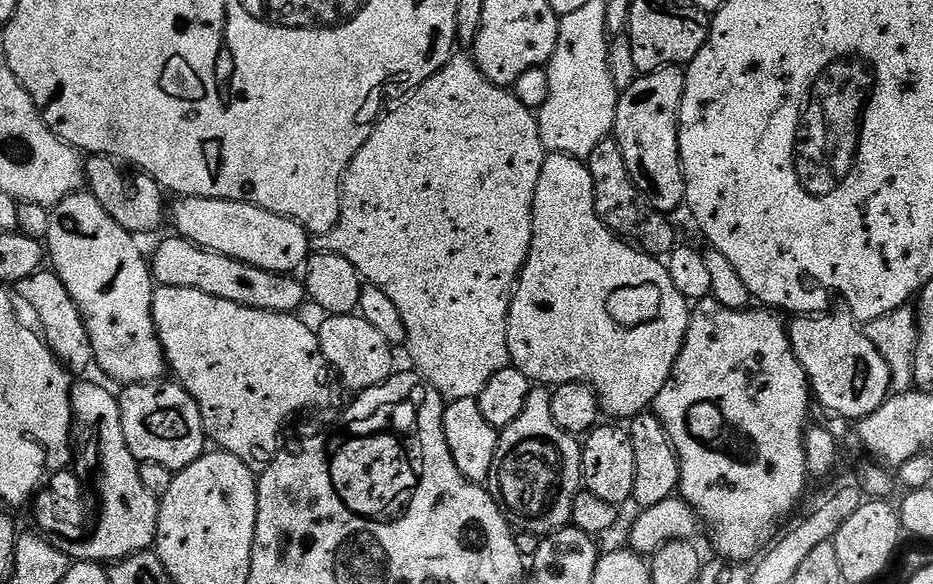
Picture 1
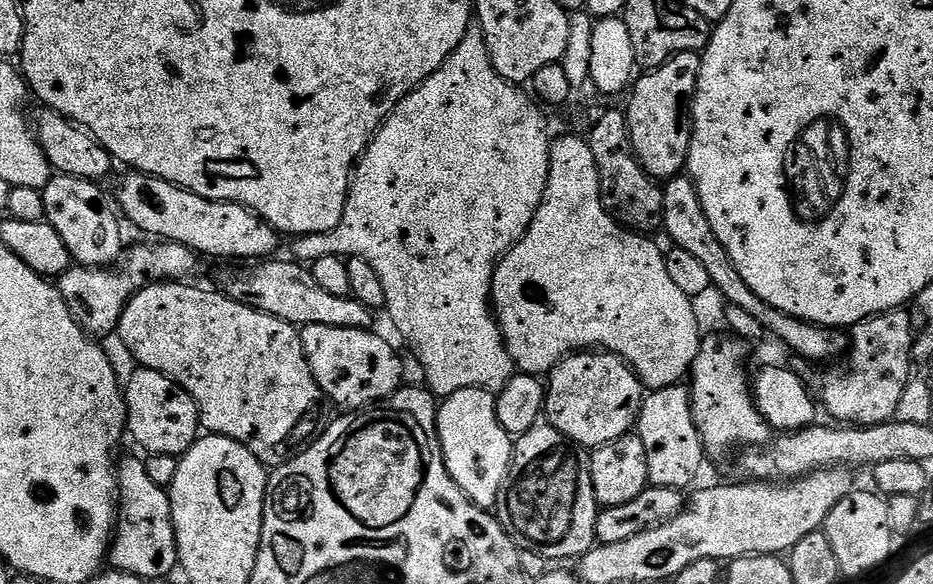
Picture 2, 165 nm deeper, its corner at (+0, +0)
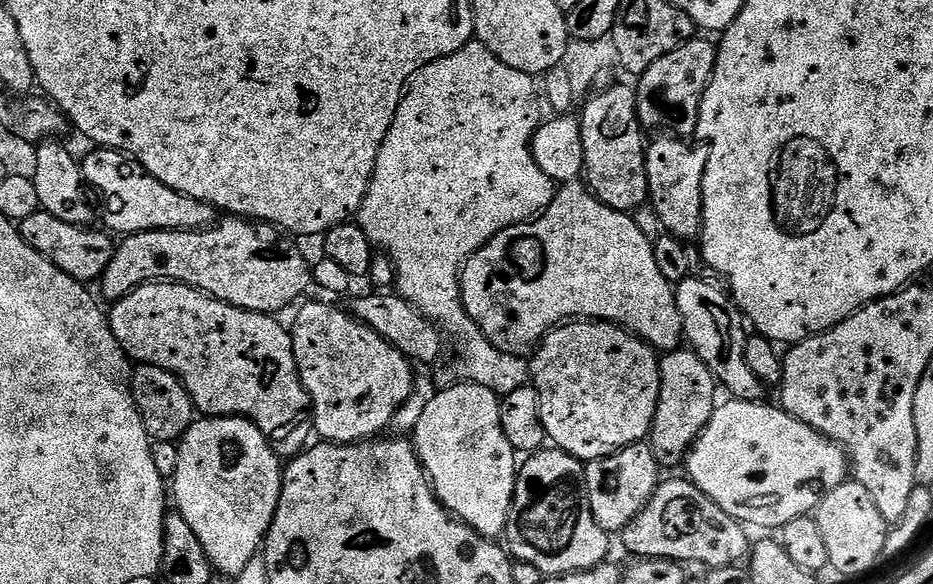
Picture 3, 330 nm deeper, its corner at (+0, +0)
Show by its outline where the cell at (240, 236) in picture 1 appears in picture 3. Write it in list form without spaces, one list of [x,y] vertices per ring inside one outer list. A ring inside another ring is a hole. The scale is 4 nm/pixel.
[[[97,147],[96,152],[92,152],[88,157],[83,157],[82,171],[84,173],[84,183],[93,193],[100,192],[104,199],[104,212],[102,208],[103,227],[109,233],[131,234],[133,232],[191,232],[202,228],[210,228],[217,223],[218,212],[212,205],[190,198],[178,190],[170,190],[158,178],[147,175],[143,168],[132,159],[131,156],[117,152],[110,148]]]

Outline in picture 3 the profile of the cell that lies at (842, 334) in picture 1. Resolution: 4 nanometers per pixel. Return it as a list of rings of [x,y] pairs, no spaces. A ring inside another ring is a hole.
[[[664,134],[661,140],[656,140],[646,148],[646,178],[648,179],[648,199],[650,206],[658,214],[660,227],[667,235],[675,236],[677,240],[692,242],[699,237],[704,226],[704,203],[702,202],[702,178],[706,170],[708,153],[703,147],[691,148],[691,143],[680,138]]]

